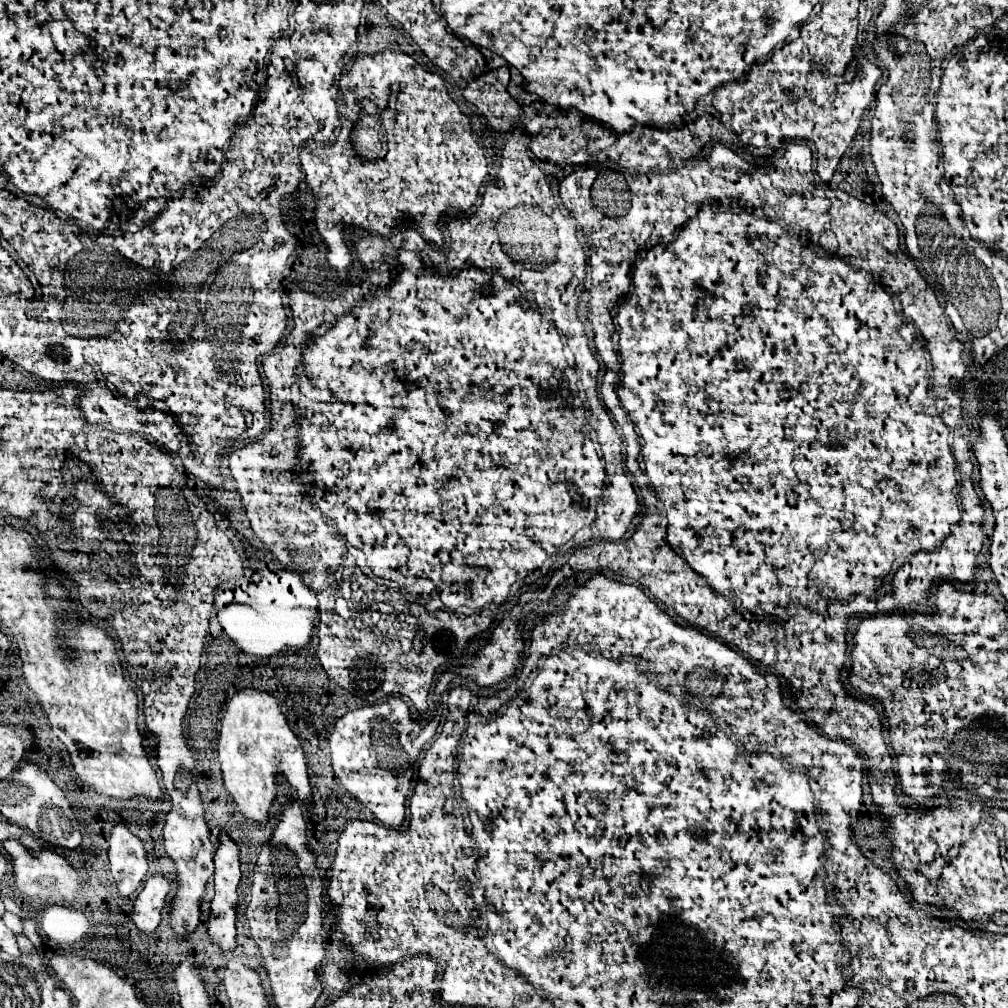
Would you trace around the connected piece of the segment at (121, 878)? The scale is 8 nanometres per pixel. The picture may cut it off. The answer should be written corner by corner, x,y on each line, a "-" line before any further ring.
116,824
110,836
108,860
110,872
116,880
120,898
128,900
140,888
142,878
148,874
146,850
139,838
134,836
126,824

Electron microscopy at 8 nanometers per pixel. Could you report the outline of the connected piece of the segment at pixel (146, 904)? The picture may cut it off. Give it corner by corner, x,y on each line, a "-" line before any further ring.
156,874
146,880
142,892
134,900
134,910
132,910
132,922
142,934
150,936
156,932
168,892
170,884
166,882
164,876

